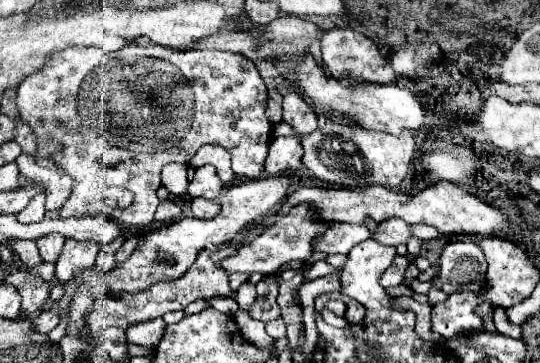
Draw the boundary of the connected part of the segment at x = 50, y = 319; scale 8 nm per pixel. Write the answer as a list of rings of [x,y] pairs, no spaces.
[[[58,305],[42,311],[40,315],[34,317],[34,329],[40,333],[50,333],[60,323],[60,315],[62,315],[62,307],[58,307]]]

